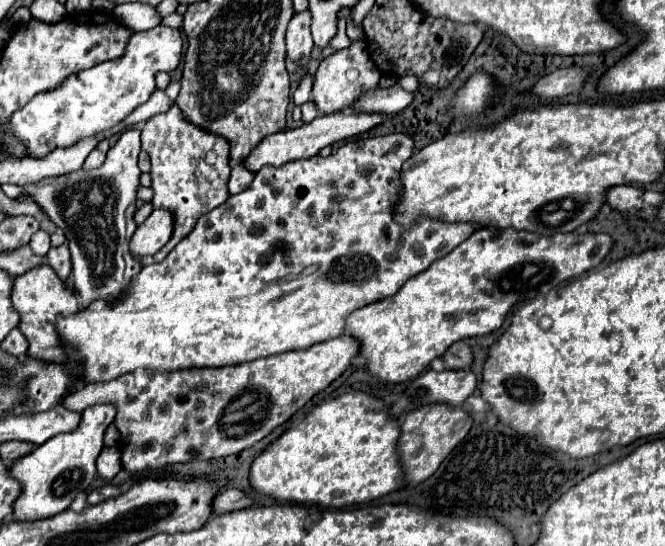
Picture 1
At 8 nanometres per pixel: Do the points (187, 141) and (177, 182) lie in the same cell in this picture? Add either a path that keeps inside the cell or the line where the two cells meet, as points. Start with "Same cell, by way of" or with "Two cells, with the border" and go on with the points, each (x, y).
Same cell, by way of (186, 166)

